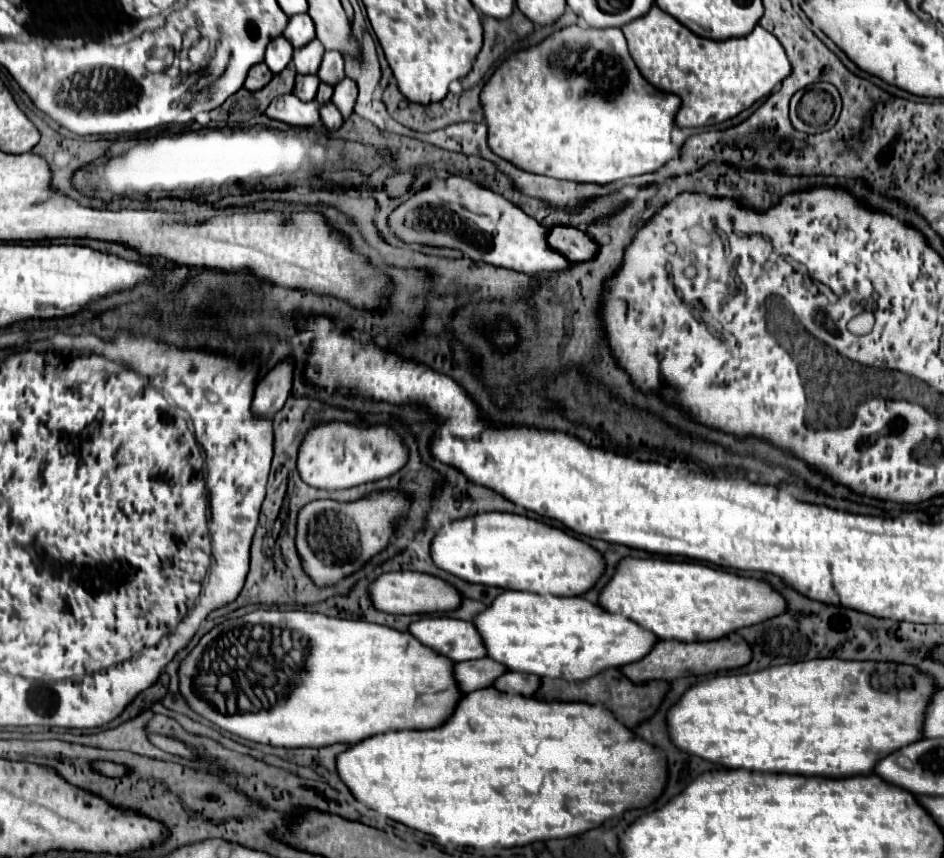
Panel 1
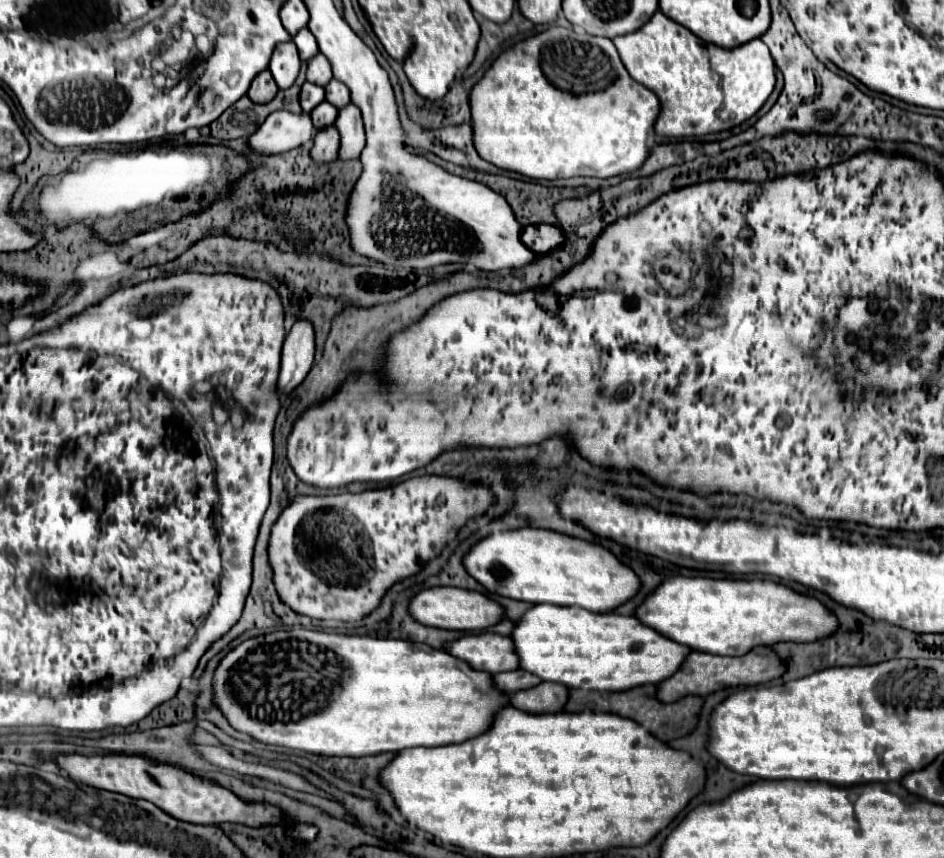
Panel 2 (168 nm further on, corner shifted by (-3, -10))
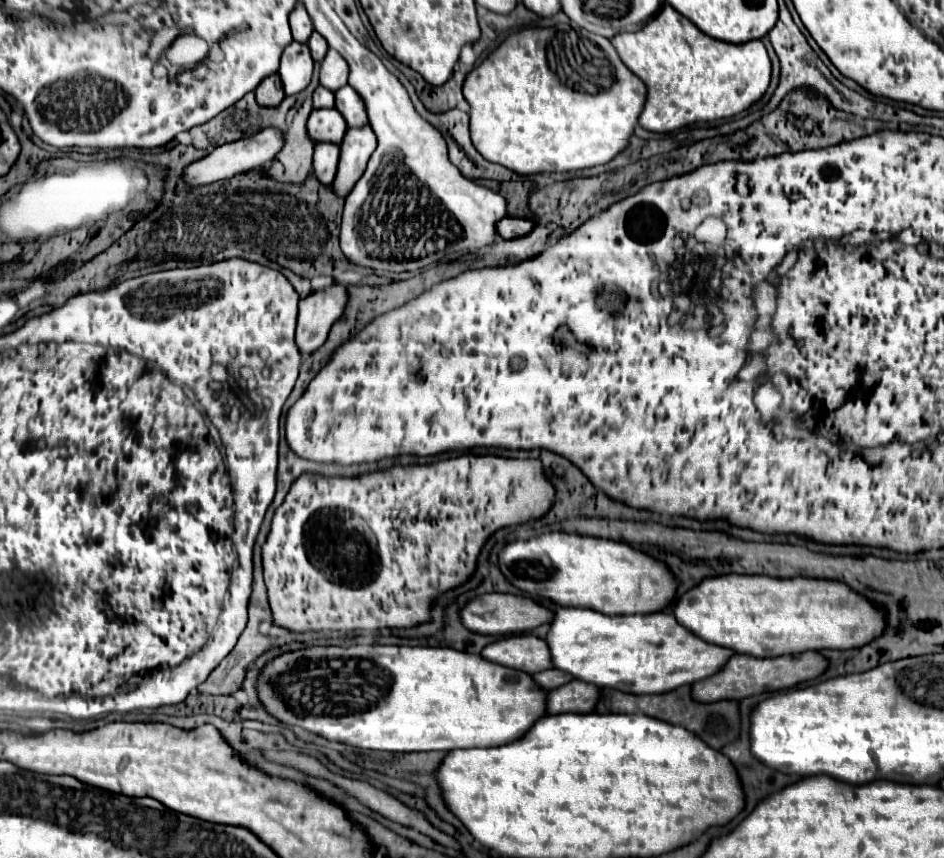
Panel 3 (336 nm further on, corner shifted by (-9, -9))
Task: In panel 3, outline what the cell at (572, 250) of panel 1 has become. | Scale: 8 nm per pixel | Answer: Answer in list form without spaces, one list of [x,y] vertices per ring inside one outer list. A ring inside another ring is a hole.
[[[503,217],[501,221],[495,223],[495,231],[499,233],[499,237],[503,239],[513,239],[513,237],[521,237],[523,233],[531,231],[533,221],[531,219],[517,219],[517,217]]]

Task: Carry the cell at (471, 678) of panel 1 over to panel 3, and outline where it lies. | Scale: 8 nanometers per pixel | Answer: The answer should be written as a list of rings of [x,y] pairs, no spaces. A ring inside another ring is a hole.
[[[549,669],[549,671],[535,673],[535,675],[533,675],[533,679],[535,679],[543,689],[551,691],[551,689],[555,689],[555,687],[561,687],[561,685],[569,683],[573,677],[571,677],[571,675],[567,675],[567,673],[563,673],[561,669]]]

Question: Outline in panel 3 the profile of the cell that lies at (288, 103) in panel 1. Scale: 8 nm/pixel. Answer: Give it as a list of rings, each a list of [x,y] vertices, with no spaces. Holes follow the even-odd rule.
[[[263,129],[263,131],[259,131],[253,137],[239,139],[235,143],[225,143],[225,145],[219,145],[219,147],[209,149],[205,157],[189,163],[183,169],[181,179],[187,185],[191,185],[191,187],[193,185],[211,185],[215,181],[223,181],[223,179],[229,179],[229,177],[235,177],[235,175],[241,175],[241,173],[259,169],[261,165],[269,163],[271,157],[275,157],[275,153],[279,151],[279,147],[283,147],[283,135],[277,129]]]

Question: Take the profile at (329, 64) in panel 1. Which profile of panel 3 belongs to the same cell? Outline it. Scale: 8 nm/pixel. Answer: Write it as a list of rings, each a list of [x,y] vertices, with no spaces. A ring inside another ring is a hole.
[[[345,85],[343,89],[335,91],[335,107],[345,117],[349,127],[365,127],[365,125],[369,125],[367,107],[365,107],[363,99],[359,97],[359,93],[353,87]]]

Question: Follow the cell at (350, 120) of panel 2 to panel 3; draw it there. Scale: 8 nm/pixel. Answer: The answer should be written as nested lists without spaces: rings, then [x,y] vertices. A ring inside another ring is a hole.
[[[371,127],[363,129],[347,129],[345,139],[341,143],[341,157],[339,157],[339,169],[337,177],[333,181],[333,193],[337,197],[347,197],[353,189],[353,185],[363,175],[363,169],[367,167],[367,161],[371,153],[375,151],[375,133]]]

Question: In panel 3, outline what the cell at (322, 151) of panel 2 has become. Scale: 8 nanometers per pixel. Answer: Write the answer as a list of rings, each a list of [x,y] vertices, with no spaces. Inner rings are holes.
[[[317,143],[313,155],[313,173],[323,185],[331,185],[337,173],[339,147],[333,143]]]

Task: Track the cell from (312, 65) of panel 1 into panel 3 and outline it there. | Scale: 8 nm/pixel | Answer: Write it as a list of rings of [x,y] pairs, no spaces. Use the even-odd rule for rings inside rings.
[[[329,49],[327,57],[321,63],[321,75],[319,75],[321,85],[327,87],[329,91],[337,91],[343,85],[347,85],[347,77],[349,77],[347,61],[335,49]]]

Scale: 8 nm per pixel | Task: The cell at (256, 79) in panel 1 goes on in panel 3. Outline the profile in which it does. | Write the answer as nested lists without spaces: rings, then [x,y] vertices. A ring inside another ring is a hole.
[[[273,73],[271,77],[263,79],[261,85],[255,89],[255,95],[257,95],[257,103],[261,107],[277,107],[285,99],[281,77],[277,73]]]

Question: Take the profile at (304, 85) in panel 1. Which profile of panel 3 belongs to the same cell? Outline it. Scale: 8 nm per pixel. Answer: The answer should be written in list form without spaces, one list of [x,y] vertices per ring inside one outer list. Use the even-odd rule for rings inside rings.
[[[319,85],[315,89],[315,93],[313,93],[313,107],[335,107],[333,91],[329,91],[323,85]]]

